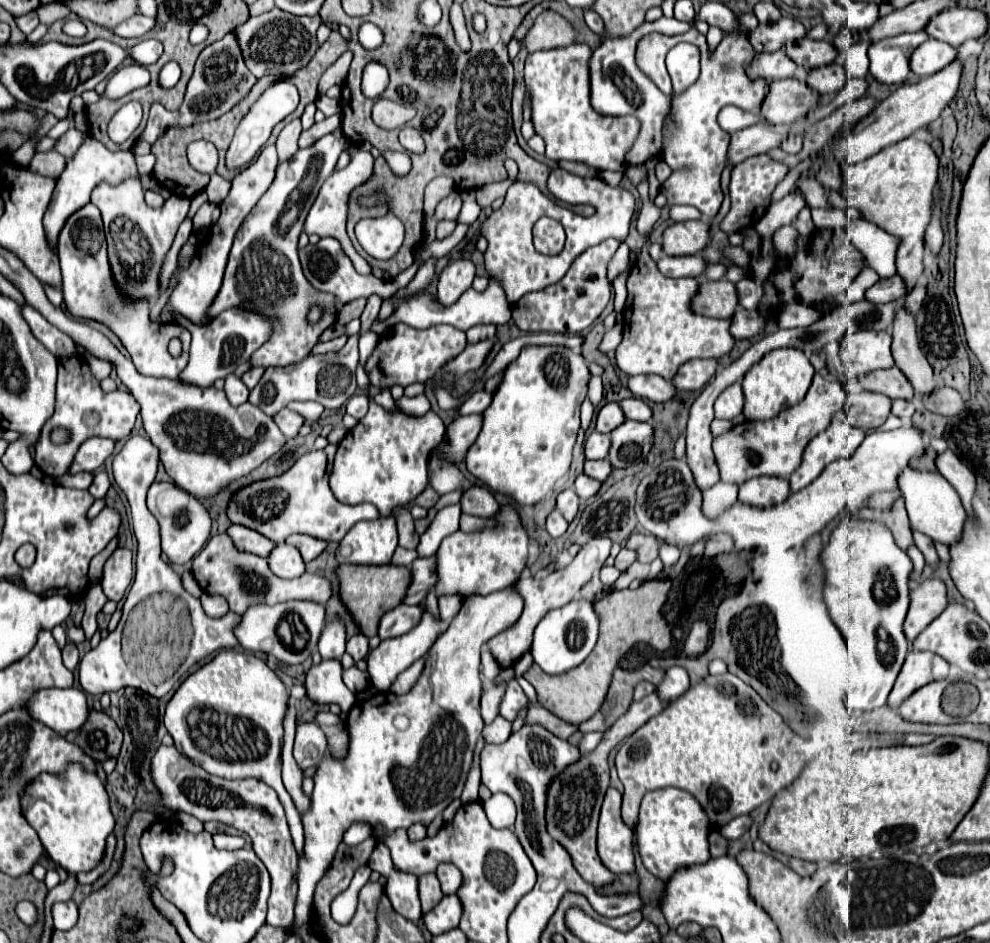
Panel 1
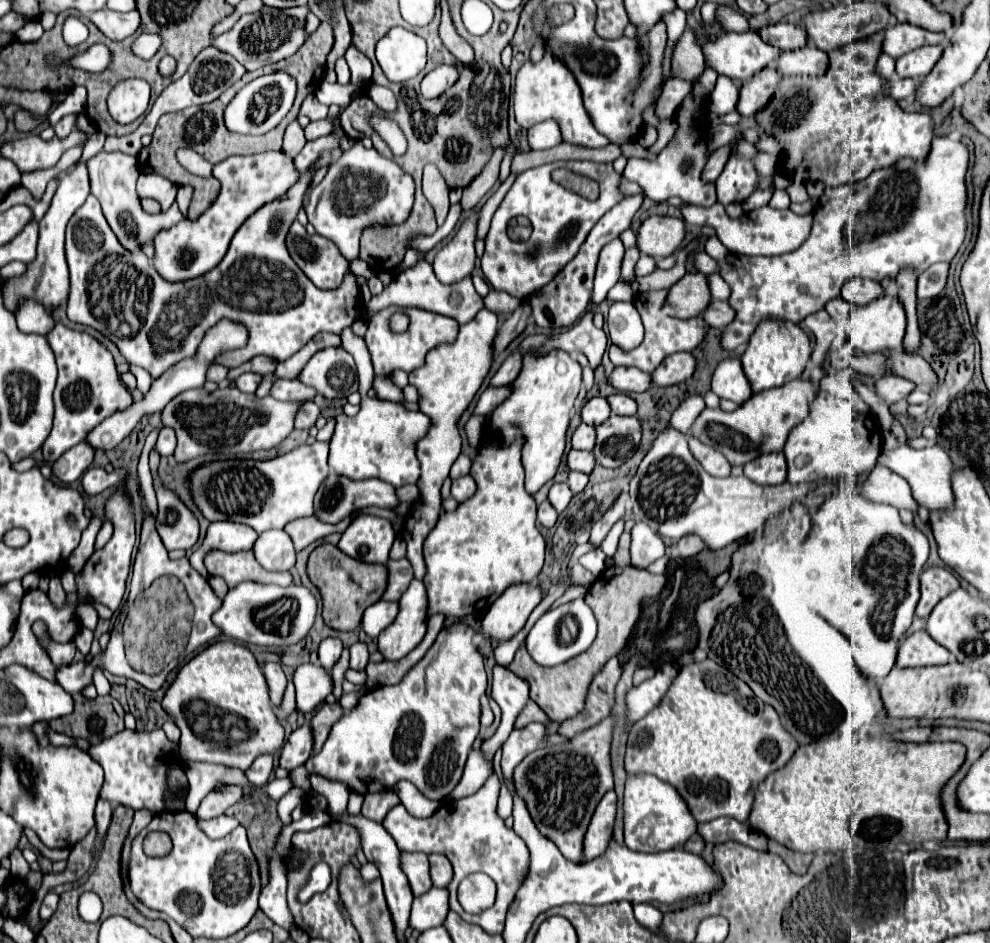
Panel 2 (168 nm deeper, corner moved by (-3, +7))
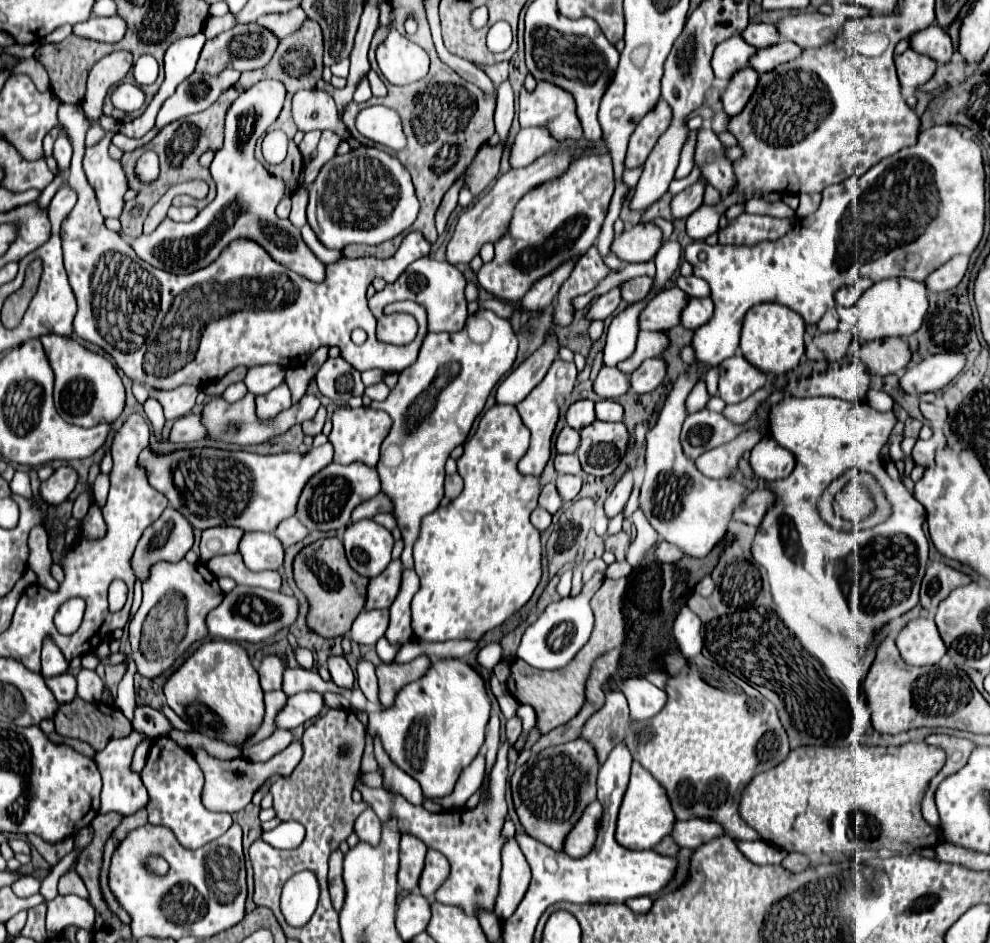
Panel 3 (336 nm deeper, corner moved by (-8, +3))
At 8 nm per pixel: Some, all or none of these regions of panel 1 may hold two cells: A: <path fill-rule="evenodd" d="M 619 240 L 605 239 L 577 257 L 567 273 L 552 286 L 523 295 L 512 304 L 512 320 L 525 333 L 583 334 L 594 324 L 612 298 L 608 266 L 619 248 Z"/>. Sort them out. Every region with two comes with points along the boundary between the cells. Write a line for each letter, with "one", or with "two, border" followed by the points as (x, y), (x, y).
A: one

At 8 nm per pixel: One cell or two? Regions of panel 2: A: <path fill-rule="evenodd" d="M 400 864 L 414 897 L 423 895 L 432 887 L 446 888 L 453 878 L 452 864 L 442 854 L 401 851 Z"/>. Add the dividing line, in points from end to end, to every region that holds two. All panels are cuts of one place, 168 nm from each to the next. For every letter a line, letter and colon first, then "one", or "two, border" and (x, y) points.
A: two, border (429, 855), (428, 871), (433, 886)

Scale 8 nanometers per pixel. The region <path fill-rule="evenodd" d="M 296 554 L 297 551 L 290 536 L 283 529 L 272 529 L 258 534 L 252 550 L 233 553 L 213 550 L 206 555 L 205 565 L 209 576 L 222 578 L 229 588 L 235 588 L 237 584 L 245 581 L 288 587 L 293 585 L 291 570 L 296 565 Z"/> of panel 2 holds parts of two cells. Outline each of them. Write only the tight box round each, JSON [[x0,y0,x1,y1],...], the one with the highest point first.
[[251,529,297,571],[205,550,293,588]]

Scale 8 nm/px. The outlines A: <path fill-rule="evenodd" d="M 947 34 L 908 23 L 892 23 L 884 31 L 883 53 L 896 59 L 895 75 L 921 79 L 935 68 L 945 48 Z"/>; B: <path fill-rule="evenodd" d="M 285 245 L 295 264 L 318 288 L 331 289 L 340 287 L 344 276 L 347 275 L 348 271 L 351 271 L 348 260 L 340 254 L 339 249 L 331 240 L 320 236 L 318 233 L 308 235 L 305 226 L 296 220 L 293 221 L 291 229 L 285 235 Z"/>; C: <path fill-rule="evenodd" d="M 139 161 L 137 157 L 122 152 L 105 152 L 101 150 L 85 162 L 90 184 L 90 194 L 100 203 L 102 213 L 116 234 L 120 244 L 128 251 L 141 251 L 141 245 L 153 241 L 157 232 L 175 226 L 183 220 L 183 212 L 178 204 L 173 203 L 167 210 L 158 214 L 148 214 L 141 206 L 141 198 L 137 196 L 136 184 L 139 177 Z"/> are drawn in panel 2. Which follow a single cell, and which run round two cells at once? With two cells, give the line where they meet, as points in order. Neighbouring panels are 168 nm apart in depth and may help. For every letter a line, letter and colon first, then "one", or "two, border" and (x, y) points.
A: two, border (943, 44), (922, 45), (907, 51), (896, 59)
B: one
C: one

